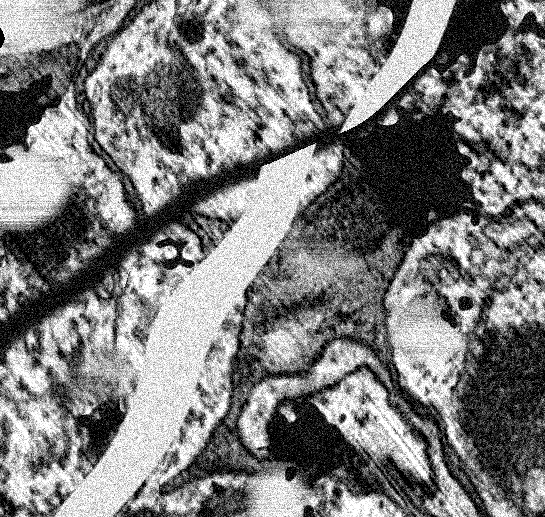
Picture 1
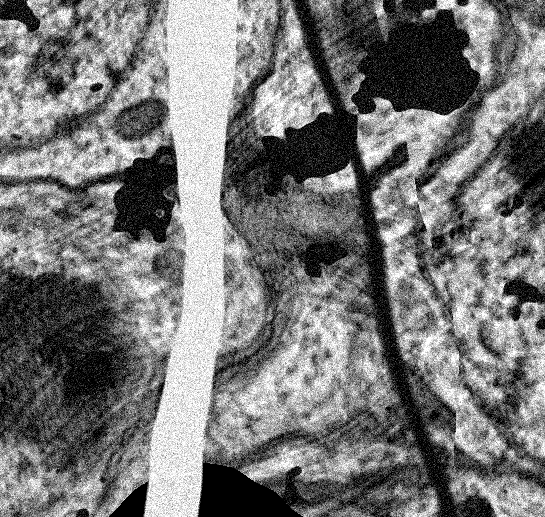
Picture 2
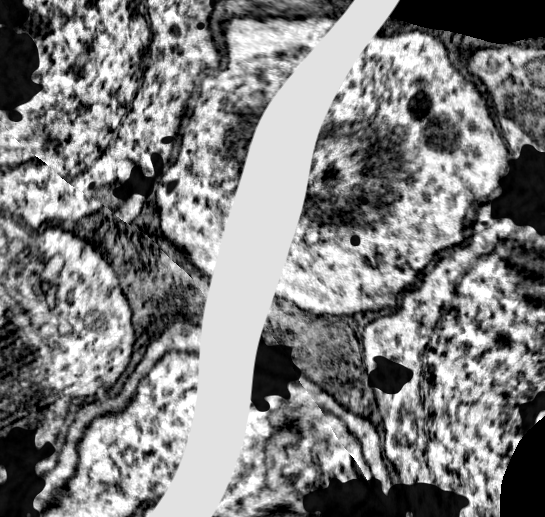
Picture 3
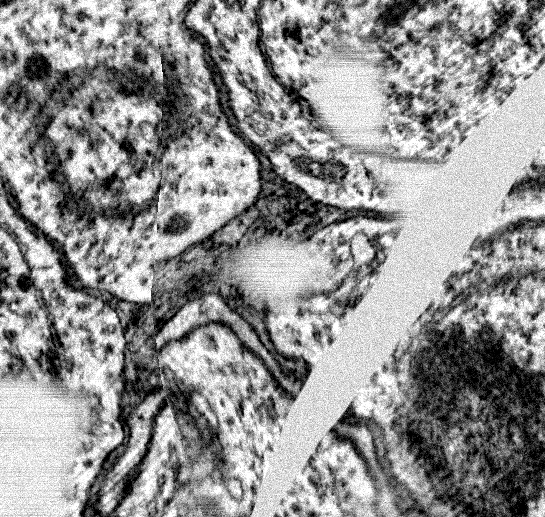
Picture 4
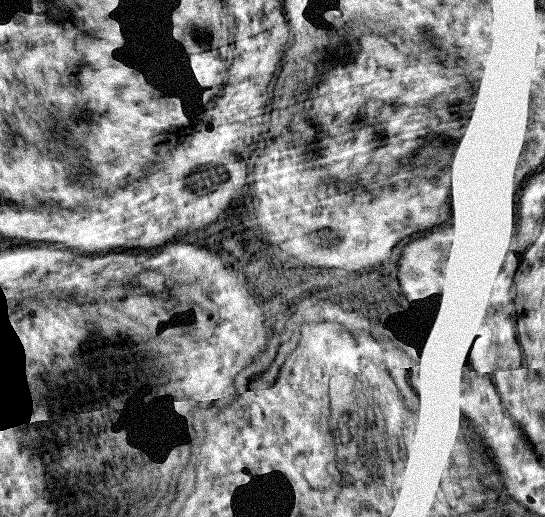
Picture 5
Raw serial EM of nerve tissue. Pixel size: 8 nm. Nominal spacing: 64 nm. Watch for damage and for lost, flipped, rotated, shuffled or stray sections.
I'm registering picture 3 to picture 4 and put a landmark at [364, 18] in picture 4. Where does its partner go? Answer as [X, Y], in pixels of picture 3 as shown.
[64, 26]

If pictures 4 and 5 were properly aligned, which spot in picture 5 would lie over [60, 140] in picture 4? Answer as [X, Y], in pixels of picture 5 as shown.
[434, 92]

